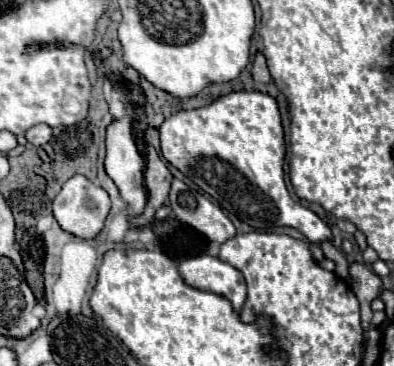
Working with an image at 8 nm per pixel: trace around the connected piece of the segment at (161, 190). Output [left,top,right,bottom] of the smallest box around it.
[130,147,172,227]

